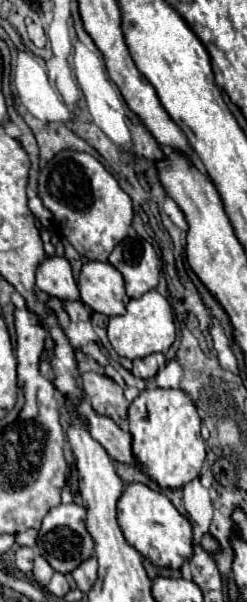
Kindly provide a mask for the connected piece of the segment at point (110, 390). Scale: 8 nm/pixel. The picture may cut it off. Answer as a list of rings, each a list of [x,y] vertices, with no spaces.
[[[84,372],[82,374],[82,392],[84,392],[84,398],[92,404],[92,408],[98,414],[110,416],[118,426],[124,424],[128,400],[124,406],[122,388],[114,380],[110,380],[104,374]]]

